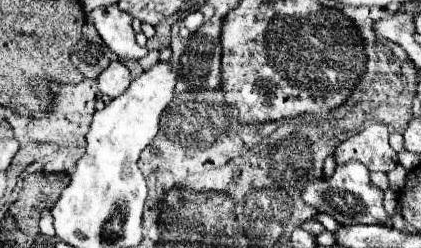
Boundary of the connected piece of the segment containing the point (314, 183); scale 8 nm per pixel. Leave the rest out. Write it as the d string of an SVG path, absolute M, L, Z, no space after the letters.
M358 160L336 166L332 176L312 178L302 188L302 200L308 206L330 214L340 224L376 224L378 220L388 220L388 214L382 206L382 196L382 190L370 182L368 168Z

